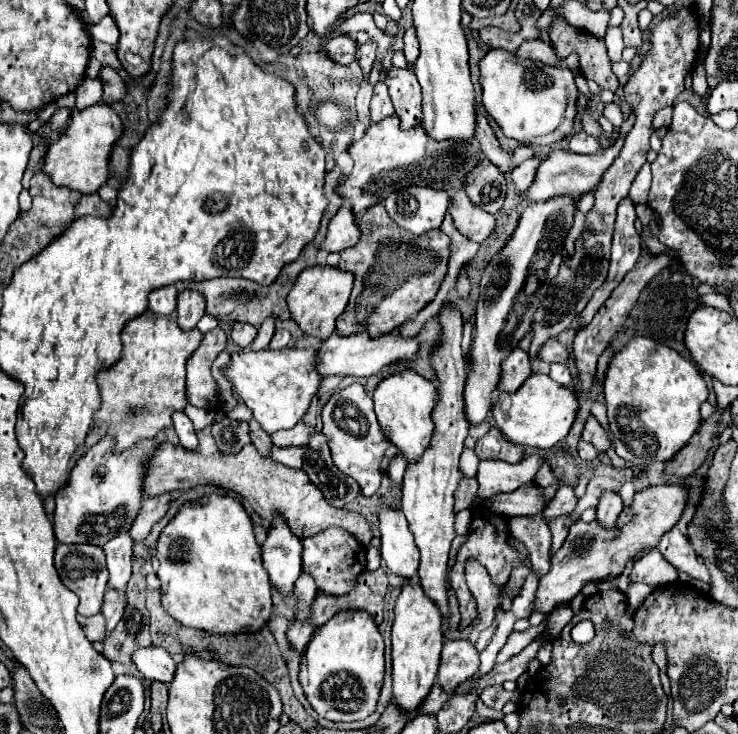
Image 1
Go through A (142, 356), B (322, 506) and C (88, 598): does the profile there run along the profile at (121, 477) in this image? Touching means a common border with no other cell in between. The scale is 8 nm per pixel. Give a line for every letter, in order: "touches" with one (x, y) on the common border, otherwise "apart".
A: touches (119, 451)
B: touches (141, 503)
C: touches (80, 543)

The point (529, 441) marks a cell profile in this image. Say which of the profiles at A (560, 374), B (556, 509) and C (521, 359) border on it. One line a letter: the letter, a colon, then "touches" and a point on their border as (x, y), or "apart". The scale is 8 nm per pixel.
A: touches (559, 383)
B: apart
C: touches (520, 386)

